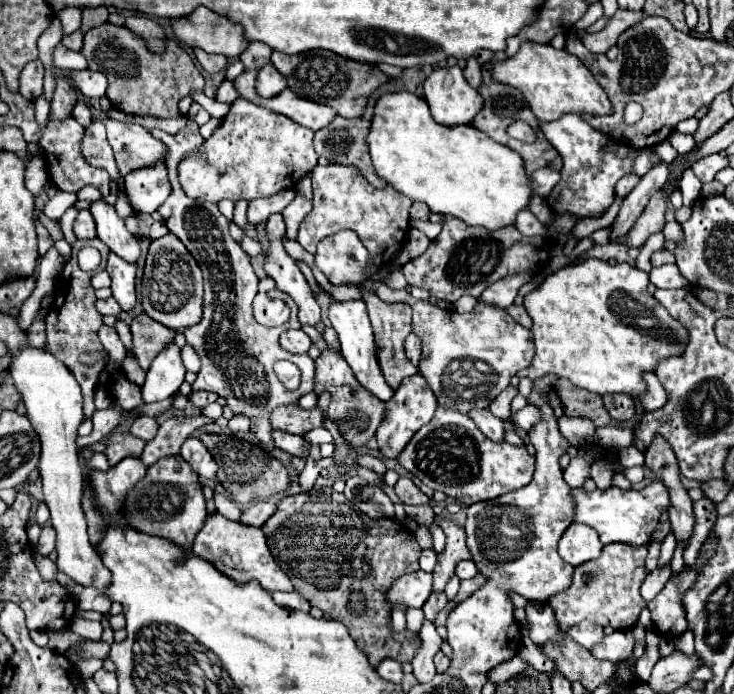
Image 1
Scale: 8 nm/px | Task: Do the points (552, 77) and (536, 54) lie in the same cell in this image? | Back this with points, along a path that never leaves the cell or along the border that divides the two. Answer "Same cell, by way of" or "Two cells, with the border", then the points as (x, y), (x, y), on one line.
Same cell, by way of (537, 69)

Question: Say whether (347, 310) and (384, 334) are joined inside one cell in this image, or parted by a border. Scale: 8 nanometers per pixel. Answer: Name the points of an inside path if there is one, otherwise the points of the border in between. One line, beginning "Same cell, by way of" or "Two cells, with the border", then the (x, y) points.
Two cells, with the border (362, 299), (366, 304), (373, 329), (376, 357), (380, 371), (386, 383), (394, 390)

